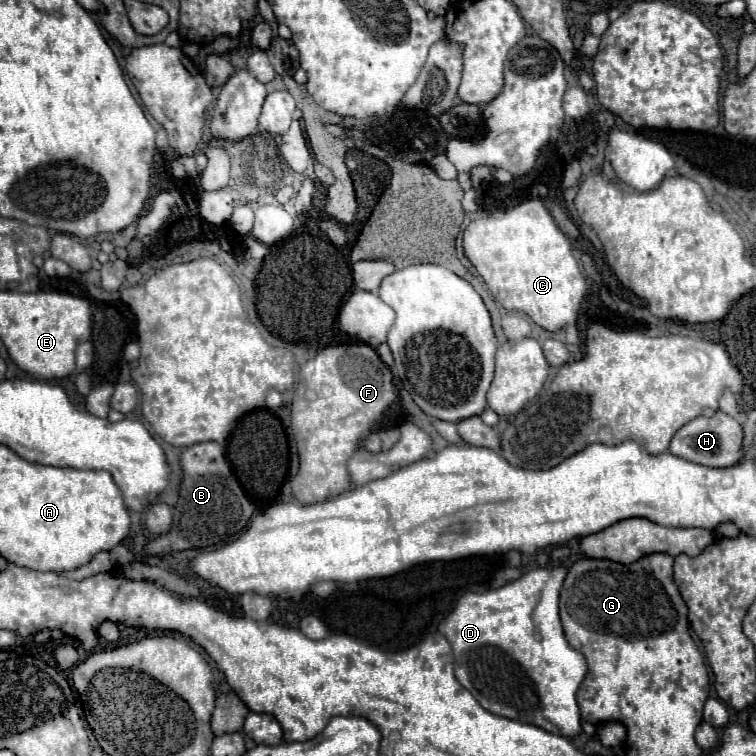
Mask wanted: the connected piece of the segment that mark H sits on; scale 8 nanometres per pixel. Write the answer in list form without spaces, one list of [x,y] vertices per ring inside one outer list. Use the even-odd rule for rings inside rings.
[[[718,410],[712,418],[698,416],[698,418],[690,420],[688,424],[684,424],[674,434],[674,438],[670,442],[670,452],[684,458],[684,460],[690,460],[690,462],[698,462],[698,464],[714,466],[714,468],[724,468],[724,466],[736,464],[742,458],[740,446],[742,446],[740,422]]]

